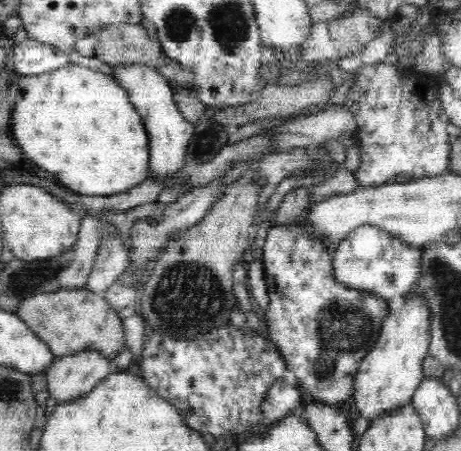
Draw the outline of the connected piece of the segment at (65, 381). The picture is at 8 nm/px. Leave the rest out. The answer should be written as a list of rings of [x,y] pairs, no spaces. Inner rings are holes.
[[[96,350],[57,357],[44,372],[52,398],[68,403],[87,395],[109,375],[110,360]]]

